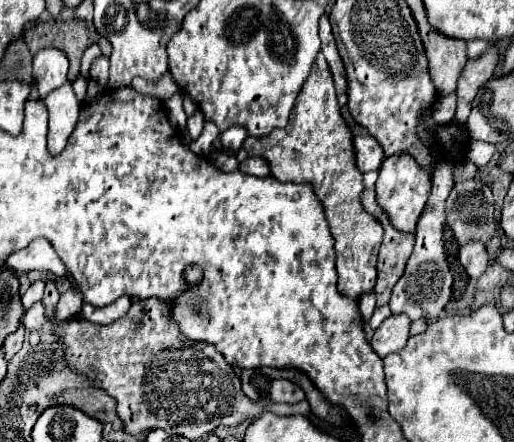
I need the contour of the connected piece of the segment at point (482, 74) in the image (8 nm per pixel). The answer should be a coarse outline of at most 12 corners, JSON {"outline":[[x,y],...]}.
{"outline":[[497,46],[469,60],[457,82],[457,118],[467,120],[477,90],[493,76]]}

